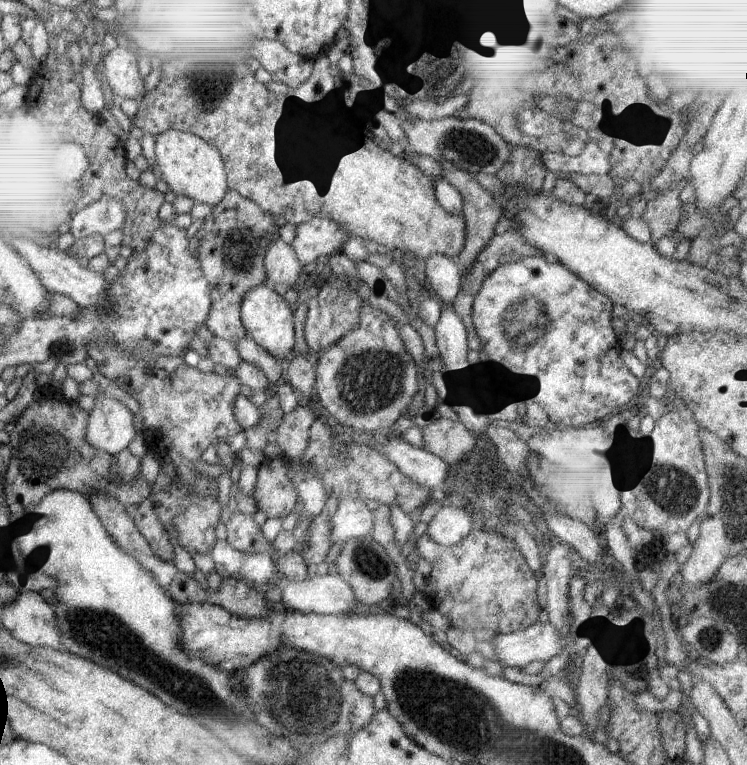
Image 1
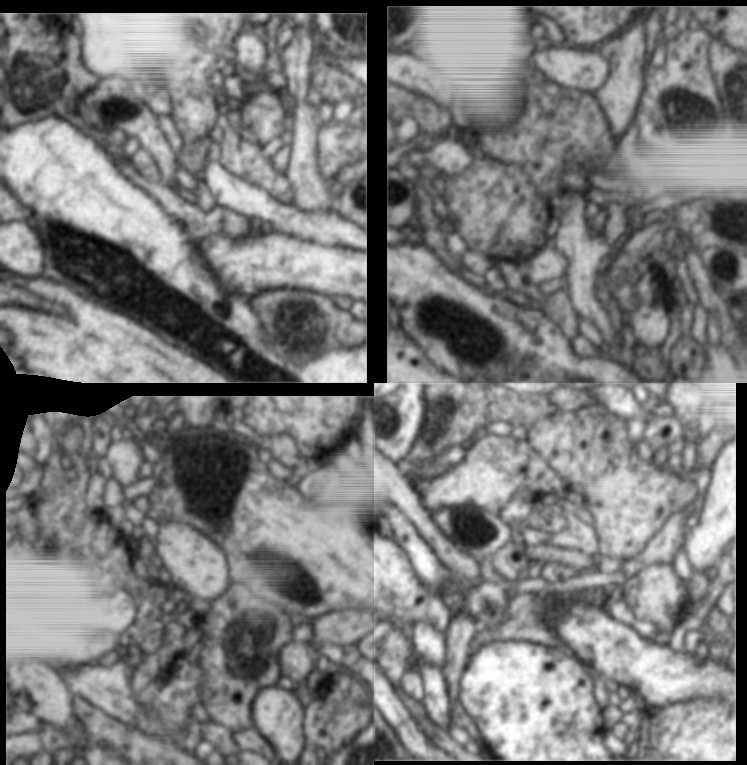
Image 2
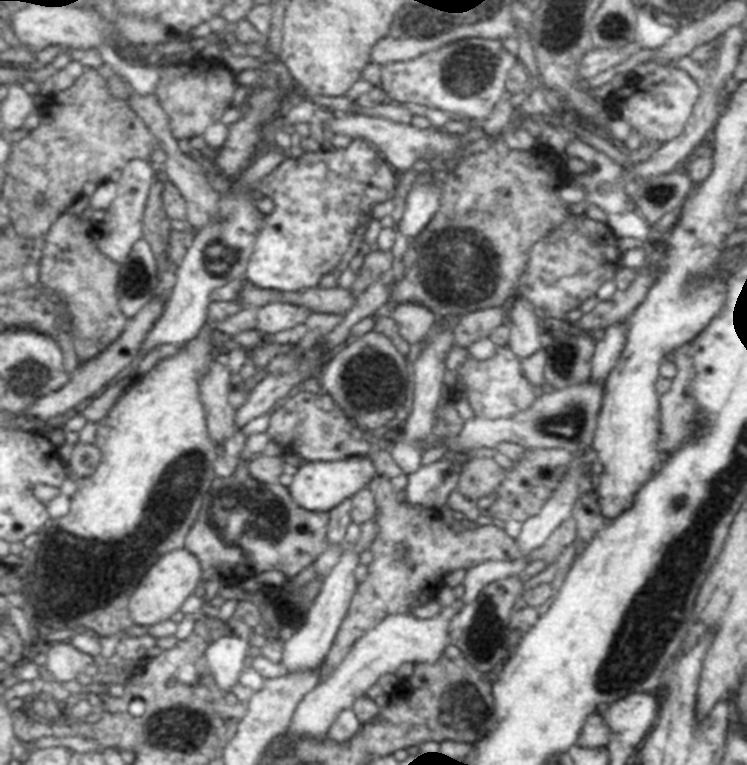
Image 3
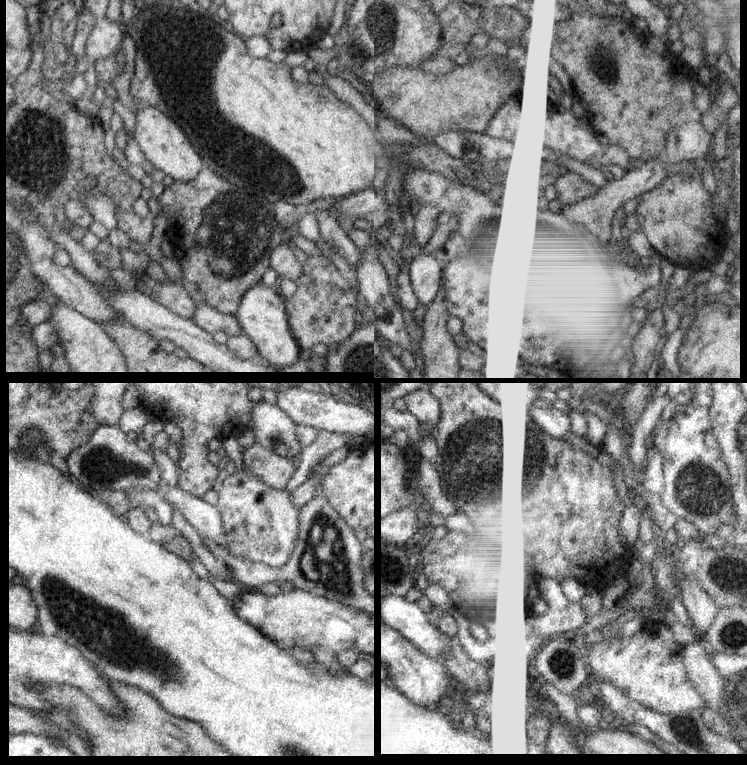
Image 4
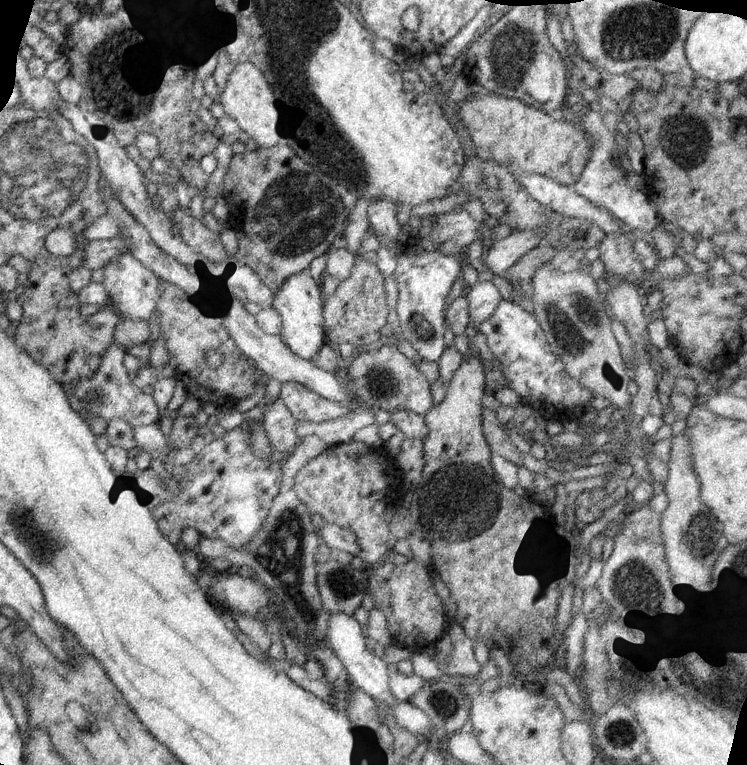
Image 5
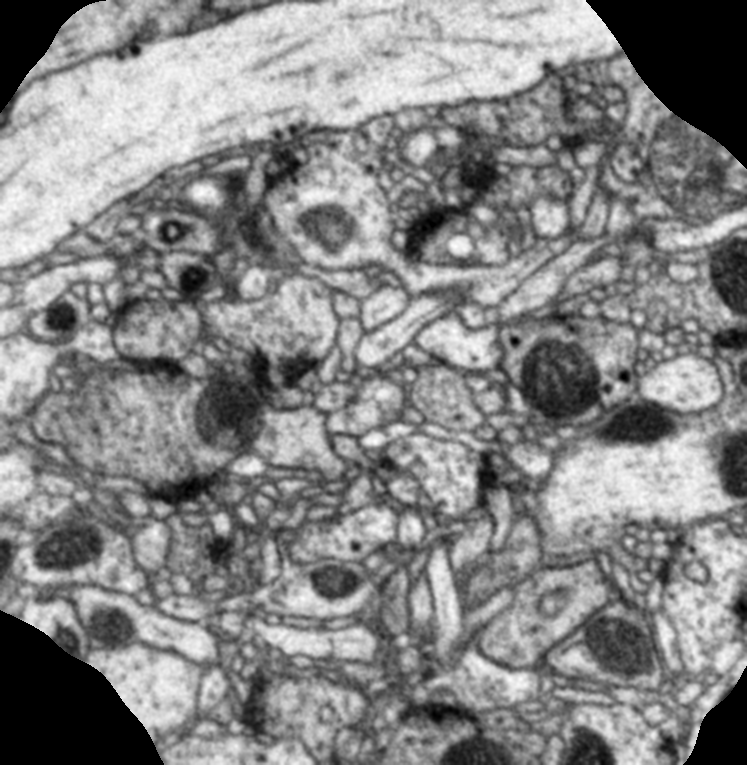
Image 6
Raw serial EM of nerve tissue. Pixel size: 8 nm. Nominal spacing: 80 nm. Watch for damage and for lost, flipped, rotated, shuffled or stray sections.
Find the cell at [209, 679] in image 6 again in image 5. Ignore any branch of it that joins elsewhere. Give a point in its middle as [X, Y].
[746, 410]

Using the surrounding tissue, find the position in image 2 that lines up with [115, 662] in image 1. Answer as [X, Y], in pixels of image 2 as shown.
[108, 292]

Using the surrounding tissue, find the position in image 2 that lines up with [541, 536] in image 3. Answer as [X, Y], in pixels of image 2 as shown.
[203, 170]

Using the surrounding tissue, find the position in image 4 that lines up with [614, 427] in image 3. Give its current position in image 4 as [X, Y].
[306, 609]

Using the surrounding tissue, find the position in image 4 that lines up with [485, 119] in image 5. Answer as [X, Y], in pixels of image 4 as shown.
[374, 91]

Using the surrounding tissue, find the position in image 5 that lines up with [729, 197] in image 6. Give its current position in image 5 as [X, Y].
[62, 130]

